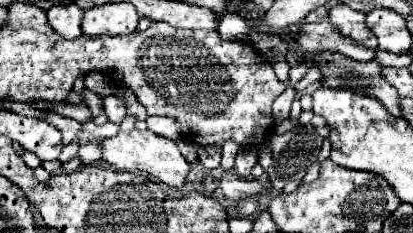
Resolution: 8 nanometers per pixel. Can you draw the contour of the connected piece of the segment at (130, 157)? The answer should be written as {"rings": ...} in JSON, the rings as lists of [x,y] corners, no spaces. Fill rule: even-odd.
{"rings":[[[133,129],[133,133],[119,133],[117,137],[111,137],[111,139],[105,139],[101,143],[101,151],[103,151],[103,159],[119,169],[119,171],[143,171],[147,173],[149,177],[169,185],[169,187],[175,187],[175,189],[181,189],[187,181],[187,175],[189,175],[189,163],[185,161],[185,157],[179,153],[177,149],[177,143],[171,141],[171,139],[165,139],[161,135],[155,135],[153,131],[145,129],[145,131],[139,131],[139,129]]]}

